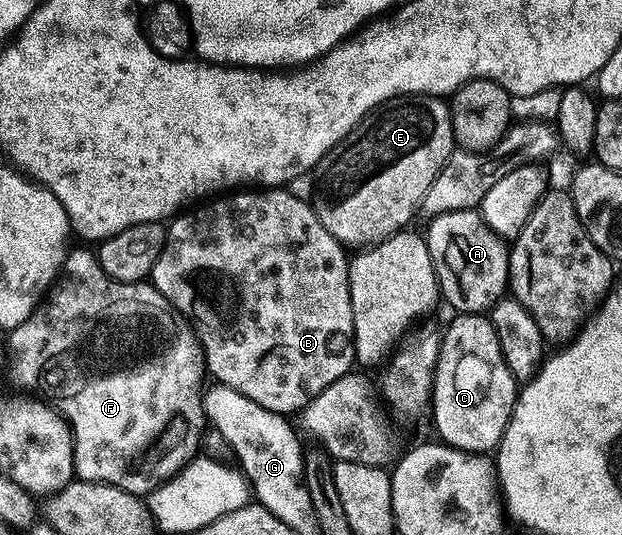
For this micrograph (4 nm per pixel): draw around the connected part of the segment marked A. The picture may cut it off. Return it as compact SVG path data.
M477 210L449 211L440 217L429 220L430 228L424 231L424 238L428 245L428 253L432 257L434 272L438 278L438 290L441 298L446 299L458 313L467 315L481 315L489 312L490 308L498 304L498 300L507 294L510 282L510 247L507 240L496 234Z

